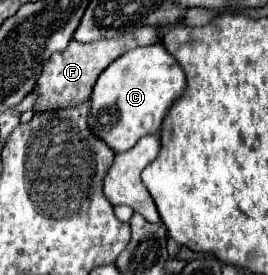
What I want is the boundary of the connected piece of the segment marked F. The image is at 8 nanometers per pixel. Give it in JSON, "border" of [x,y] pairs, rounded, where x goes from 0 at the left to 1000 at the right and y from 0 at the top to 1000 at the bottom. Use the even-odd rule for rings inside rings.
{"border":[[[575,95],[507,102],[470,131],[440,131],[410,145],[351,145],[336,160],[291,160],[284,145],[261,145],[246,182],[187,204],[172,247],[157,247],[157,262],[142,269],[142,313],[127,320],[127,335],[142,342],[127,378],[127,415],[187,407],[201,393],[261,393],[261,385],[291,385],[299,371],[321,371],[343,342],[358,284],[388,247],[403,247],[433,211],[448,211],[478,182],[500,182],[515,167],[560,167],[575,153],[590,153],[590,102]]]}

